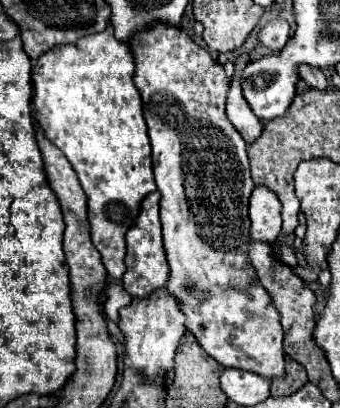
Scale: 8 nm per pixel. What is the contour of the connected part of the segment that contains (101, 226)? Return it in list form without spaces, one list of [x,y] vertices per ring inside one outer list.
[[[109,25],[101,33],[83,37],[71,45],[59,45],[43,53],[33,67],[33,113],[43,127],[47,139],[57,145],[73,165],[79,183],[87,195],[91,241],[101,253],[101,261],[113,279],[121,279],[125,273],[125,233],[135,223],[141,201],[145,195],[155,191],[153,165],[151,165],[151,143],[147,125],[141,109],[141,95],[133,83],[135,59],[127,43],[121,43],[113,35]]]

